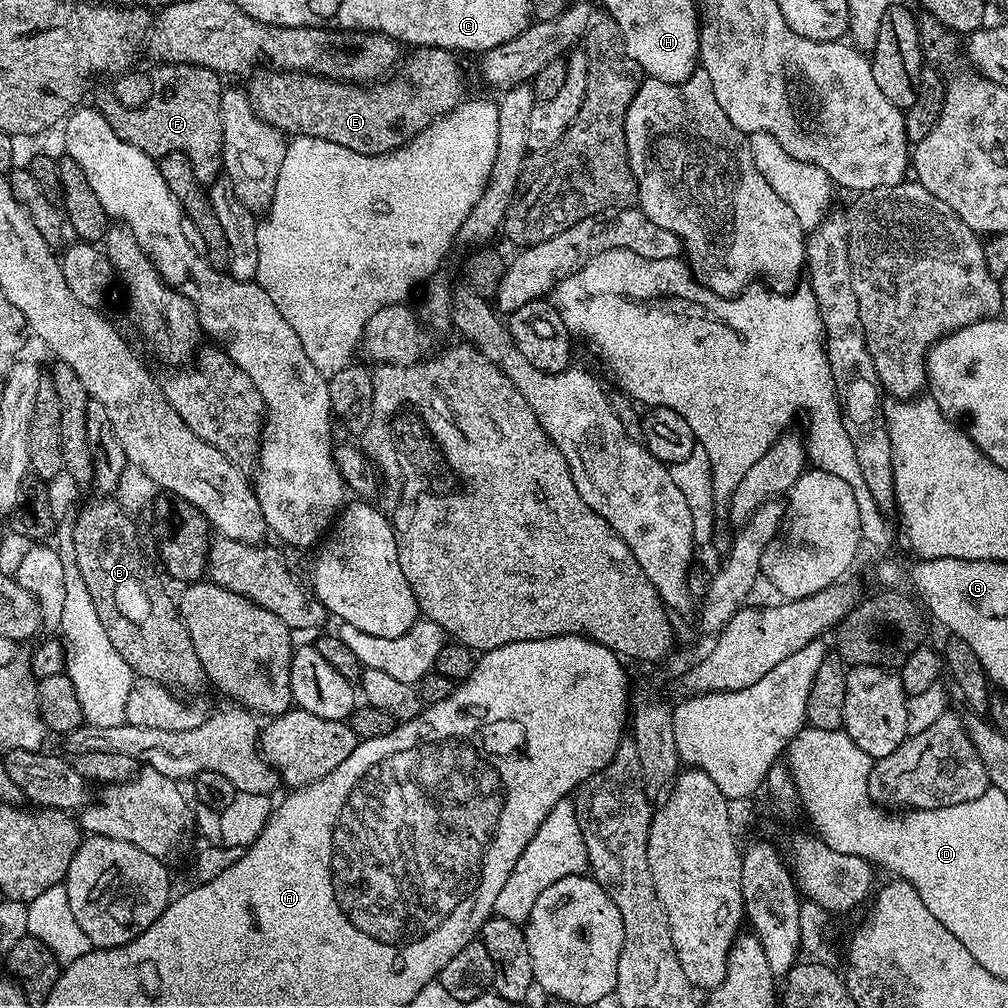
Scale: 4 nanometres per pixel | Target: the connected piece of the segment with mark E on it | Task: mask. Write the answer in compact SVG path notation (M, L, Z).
M417 47L413 52L416 53L409 60L407 57L403 61L404 74L387 82L373 82L365 86L349 84L343 80L329 80L326 76L313 76L311 72L260 70L251 77L253 80L246 84L246 91L258 118L289 137L313 136L326 142L338 142L338 146L346 146L358 154L381 156L384 152L401 148L424 128L429 128L434 121L447 112L453 112L466 96L464 72L456 61L459 60L457 53L446 48L422 47Z

